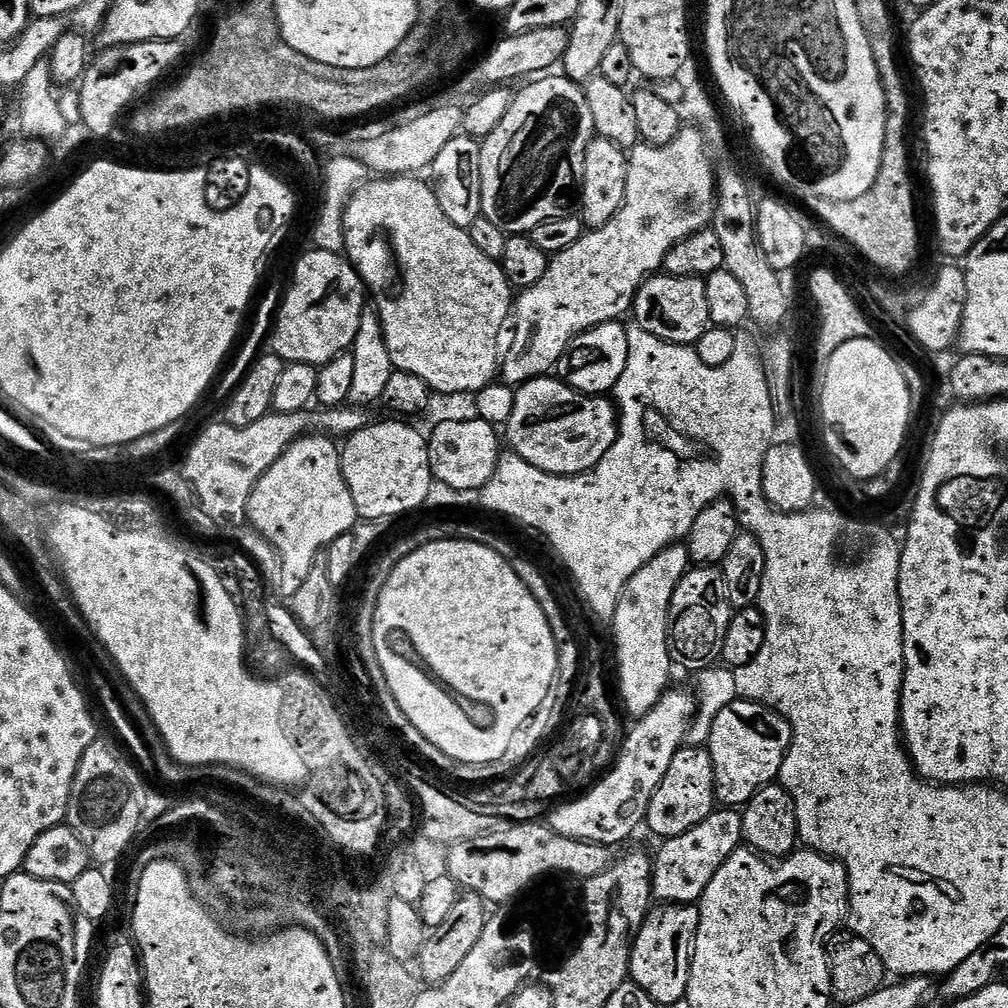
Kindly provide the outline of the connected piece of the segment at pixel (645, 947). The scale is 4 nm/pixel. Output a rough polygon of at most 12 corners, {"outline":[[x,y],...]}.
{"outline":[[665,903],[632,941],[631,983],[687,997],[700,909]]}

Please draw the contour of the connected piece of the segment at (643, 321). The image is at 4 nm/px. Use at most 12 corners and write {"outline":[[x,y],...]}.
{"outline":[[653,274],[635,323],[694,346],[710,327],[699,276]]}

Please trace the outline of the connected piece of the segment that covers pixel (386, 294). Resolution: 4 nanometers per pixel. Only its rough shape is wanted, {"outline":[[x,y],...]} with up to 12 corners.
{"outline":[[415,175],[372,178],[344,252],[395,371],[475,394],[514,312]]}

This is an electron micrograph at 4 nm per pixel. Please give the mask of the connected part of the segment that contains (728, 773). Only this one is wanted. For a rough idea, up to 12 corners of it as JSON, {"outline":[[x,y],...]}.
{"outline":[[736,699],[707,750],[716,798],[744,806],[792,747],[783,712]]}

